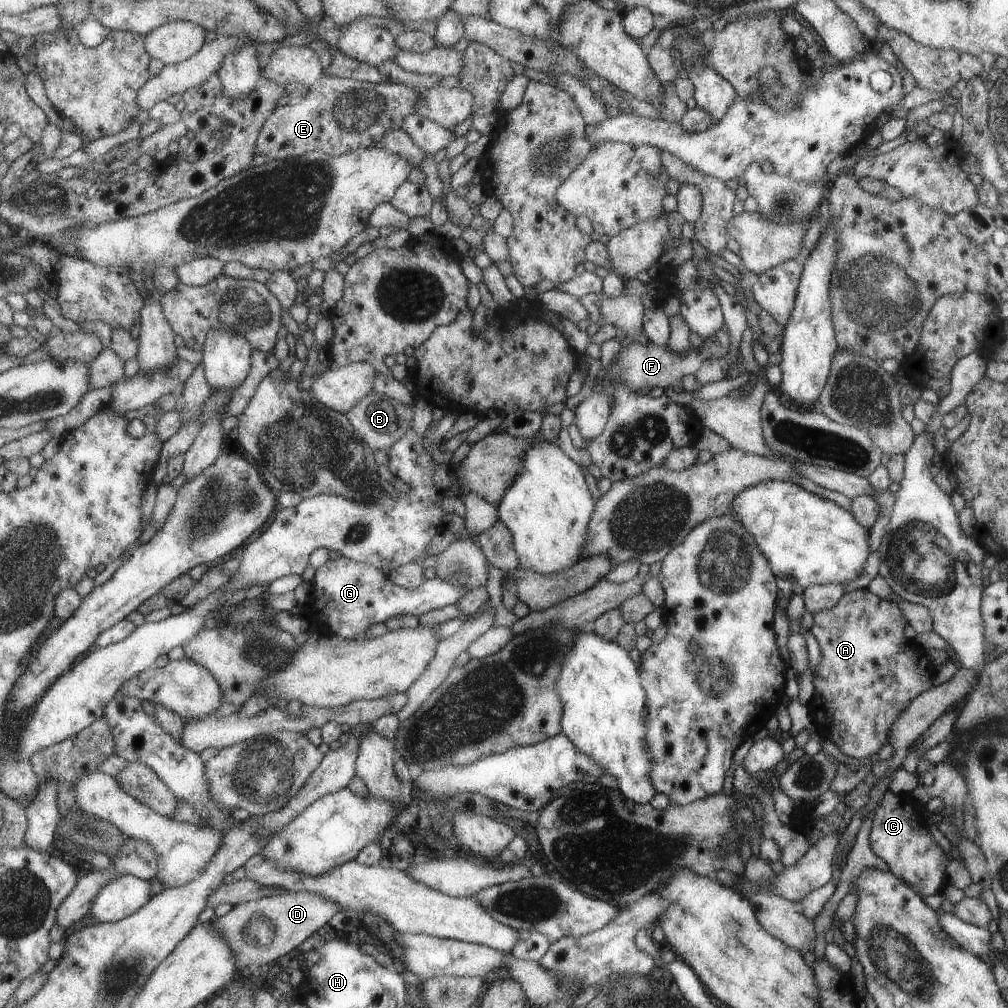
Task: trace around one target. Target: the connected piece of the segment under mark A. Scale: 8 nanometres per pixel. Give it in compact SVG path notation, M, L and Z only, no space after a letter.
M856 589L840 596L838 604L827 610L819 610L813 612L813 626L811 626L811 634L819 644L820 659L816 668L813 670L813 690L814 694L810 702L805 706L809 718L818 727L818 732L822 737L833 742L843 754L853 759L865 759L871 754L877 753L888 739L888 731L891 729L893 722L897 721L900 714L904 711L905 706L909 705L914 697L920 697L925 690L933 689L933 678L937 678L937 666L933 666L933 662L928 660L926 652L921 645L913 639L909 638L909 634L905 634L905 630L909 630L909 622L904 618L903 612L895 602L881 600L863 589Z

